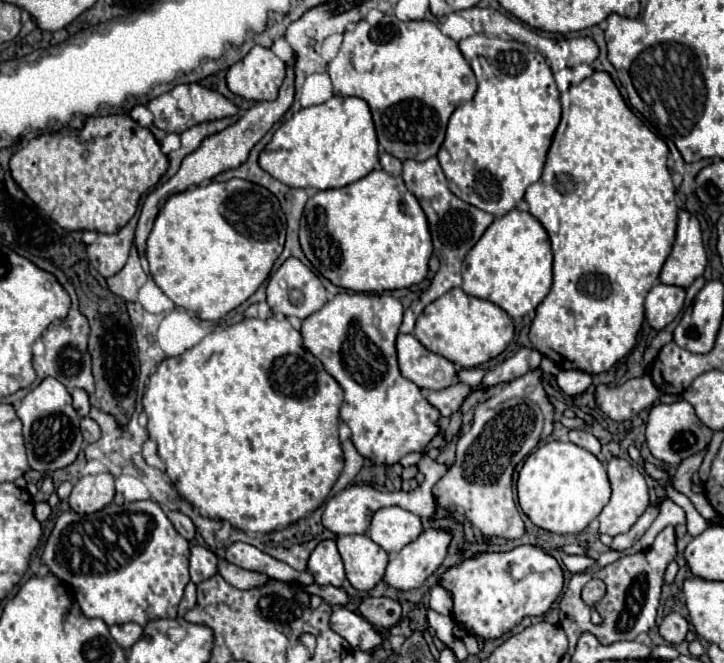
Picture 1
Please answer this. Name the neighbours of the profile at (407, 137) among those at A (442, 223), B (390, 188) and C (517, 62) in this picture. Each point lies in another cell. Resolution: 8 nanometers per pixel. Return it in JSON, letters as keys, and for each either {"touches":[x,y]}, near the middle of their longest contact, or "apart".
{"A":{"touches":[419,160]},"B":"apart","C":{"touches":[462,102]}}

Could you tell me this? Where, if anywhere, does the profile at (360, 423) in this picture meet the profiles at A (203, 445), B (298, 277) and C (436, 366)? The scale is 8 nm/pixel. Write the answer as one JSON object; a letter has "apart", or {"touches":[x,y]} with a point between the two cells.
{"A":{"touches":[326,371]},"B":{"touches":[311,314]},"C":{"touches":[399,367]}}

